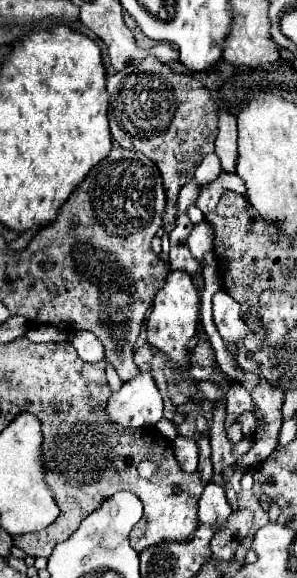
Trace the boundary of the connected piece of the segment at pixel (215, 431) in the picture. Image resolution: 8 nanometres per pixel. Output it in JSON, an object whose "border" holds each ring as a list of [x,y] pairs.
{"border":[[[218,399],[214,409],[212,409],[212,425],[208,431],[210,445],[212,445],[212,463],[214,463],[214,473],[222,473],[226,467],[236,463],[236,457],[240,453],[246,453],[250,449],[250,439],[242,439],[240,443],[232,445],[226,439],[226,399]]]}

